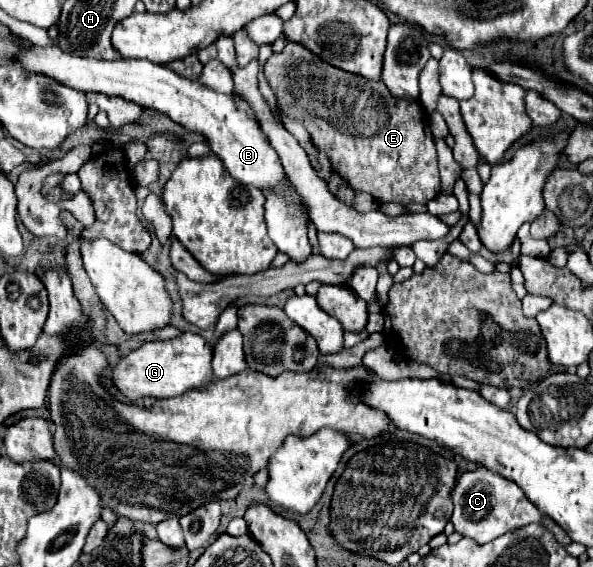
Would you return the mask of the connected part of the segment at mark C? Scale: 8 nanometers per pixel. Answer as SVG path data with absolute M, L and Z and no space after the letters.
M477 467L475 471L463 473L451 493L451 499L455 505L455 511L451 515L451 523L453 523L455 531L461 533L463 537L475 539L477 543L489 543L491 539L495 539L507 531L519 529L523 525L529 525L529 523L545 525L549 531L553 531L555 539L563 547L567 547L571 543L567 533L549 515L539 511L539 507L527 499L527 495L521 491L519 485L515 485L515 481L505 479L499 473L489 471L485 467Z

